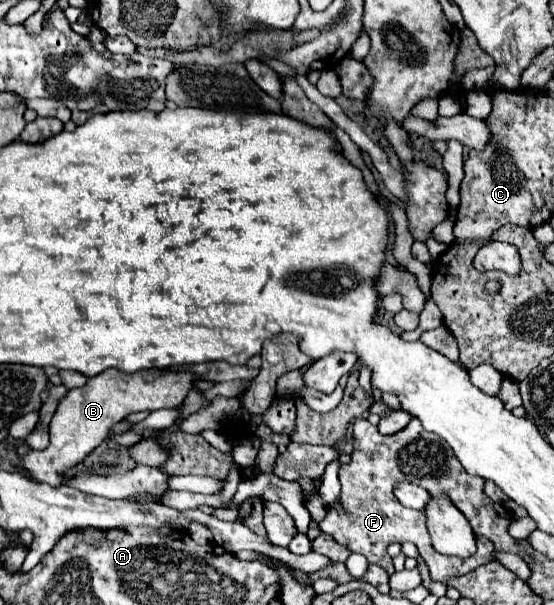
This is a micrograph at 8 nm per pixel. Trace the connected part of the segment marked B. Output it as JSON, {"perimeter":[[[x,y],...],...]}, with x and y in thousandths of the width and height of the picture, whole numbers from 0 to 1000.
{"perimeter":[[[209,610],[184,613],[184,620],[159,626],[159,633],[148,643],[126,643],[108,660],[105,676],[90,696],[90,736],[79,745],[51,745],[40,755],[36,772],[51,775],[58,792],[79,795],[94,805],[112,802],[119,775],[152,762],[152,755],[195,722],[202,702],[245,679],[285,679],[321,673],[336,650],[347,643],[347,630],[354,626],[347,617],[332,613],[314,617],[300,610],[264,610],[242,617],[238,643],[224,643],[217,623],[224,620]]]}

